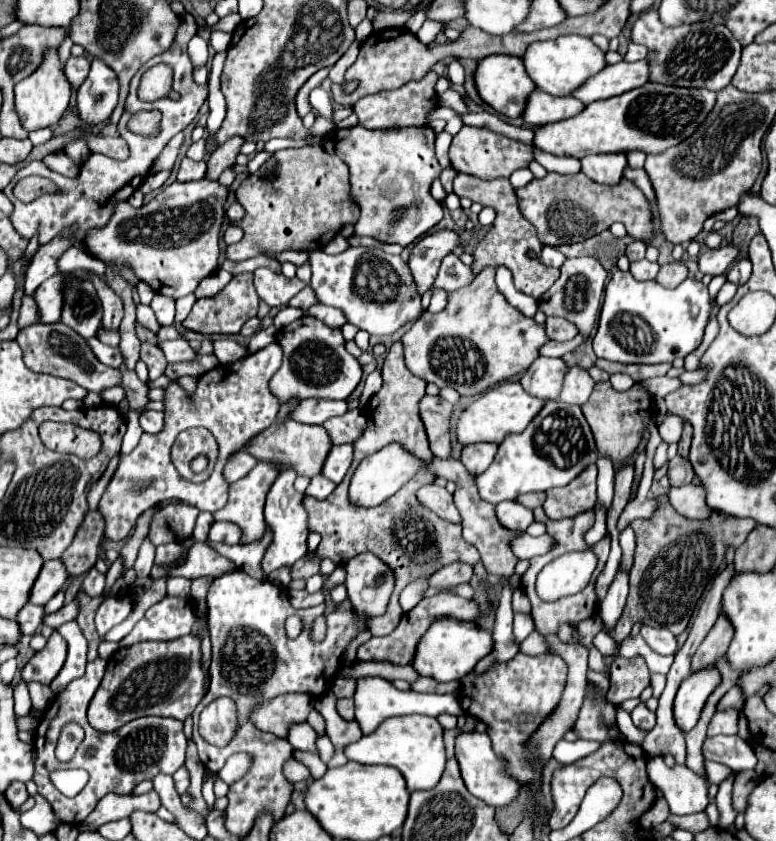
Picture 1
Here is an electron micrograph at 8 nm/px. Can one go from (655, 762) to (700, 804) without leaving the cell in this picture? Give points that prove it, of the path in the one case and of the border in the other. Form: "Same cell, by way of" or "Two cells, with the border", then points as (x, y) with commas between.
Same cell, by way of (677, 781)

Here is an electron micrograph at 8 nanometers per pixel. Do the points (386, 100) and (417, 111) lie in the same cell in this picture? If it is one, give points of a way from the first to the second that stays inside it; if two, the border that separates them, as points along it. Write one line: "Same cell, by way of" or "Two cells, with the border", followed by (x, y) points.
Same cell, by way of (399, 106)

